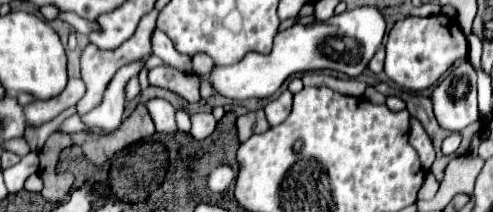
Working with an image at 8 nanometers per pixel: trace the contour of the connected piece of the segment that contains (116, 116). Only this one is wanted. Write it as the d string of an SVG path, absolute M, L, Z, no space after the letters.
M147 57L139 59L139 61L133 61L133 63L127 63L123 65L115 75L113 79L109 81L105 93L103 93L103 101L91 109L89 113L85 113L81 117L81 121L93 129L93 127L99 127L99 129L105 129L105 131L115 131L115 127L119 127L119 123L123 121L123 109L125 109L125 87L127 87L127 81L135 75L139 75L139 71L143 69Z

